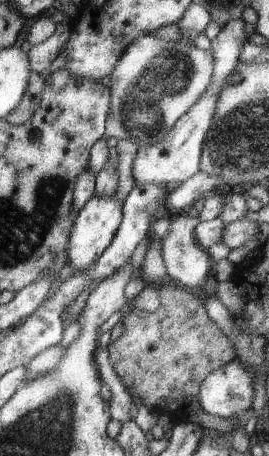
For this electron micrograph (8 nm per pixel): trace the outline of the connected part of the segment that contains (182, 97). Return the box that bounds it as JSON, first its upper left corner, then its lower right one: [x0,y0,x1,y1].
[87,36,214,172]

